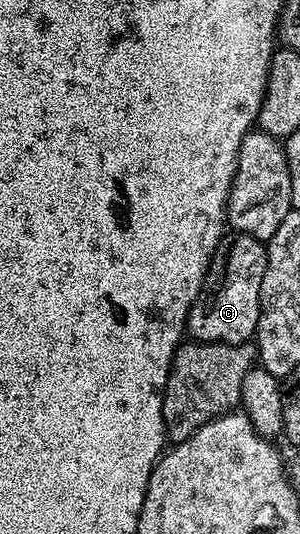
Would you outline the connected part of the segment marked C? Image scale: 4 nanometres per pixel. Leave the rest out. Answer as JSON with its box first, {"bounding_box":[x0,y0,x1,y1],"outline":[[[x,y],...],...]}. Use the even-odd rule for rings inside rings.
{"bounding_box":[187,231,267,345],"outline":[[[229,231],[221,238],[220,248],[225,249],[225,278],[217,286],[206,288],[191,307],[187,322],[187,333],[195,341],[218,341],[243,345],[254,340],[259,315],[261,314],[261,280],[267,267],[266,242],[255,239],[246,233]]]}

